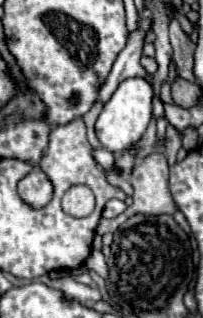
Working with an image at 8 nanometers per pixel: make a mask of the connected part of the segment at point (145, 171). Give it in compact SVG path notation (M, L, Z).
M159 152L149 154L147 158L139 160L133 166L133 172L129 174L131 186L133 186L133 204L113 219L103 221L100 229L100 221L96 232L99 235L115 233L124 223L135 214L145 216L161 216L161 214L175 214L175 204L167 188L167 172L169 164L167 158Z

